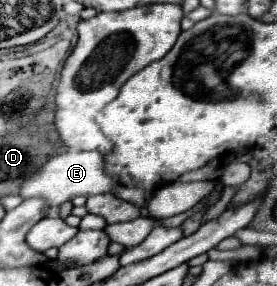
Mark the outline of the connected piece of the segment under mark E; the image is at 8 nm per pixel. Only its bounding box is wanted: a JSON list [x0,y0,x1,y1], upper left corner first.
[20,152,120,206]

